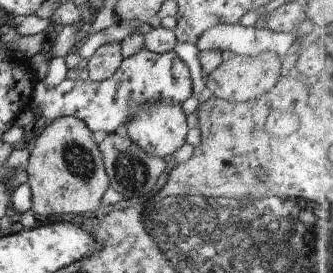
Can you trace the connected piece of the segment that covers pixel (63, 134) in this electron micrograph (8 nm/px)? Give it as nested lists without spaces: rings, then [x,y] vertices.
[[[75,116],[49,122],[30,150],[26,167],[32,191],[32,210],[39,215],[83,215],[95,211],[110,186],[104,155],[87,124]]]

